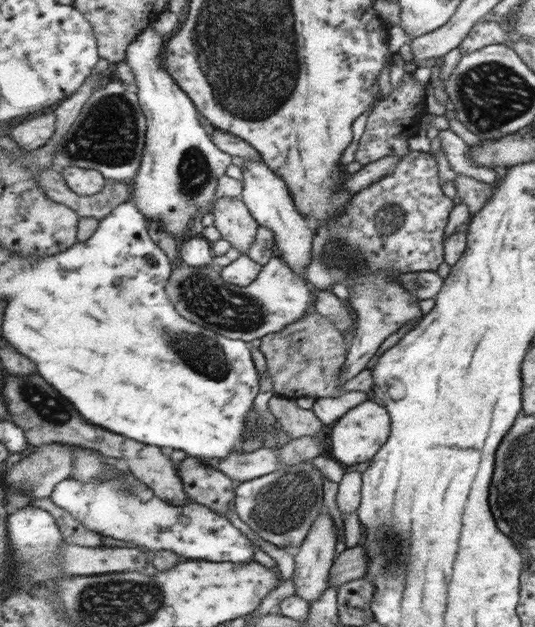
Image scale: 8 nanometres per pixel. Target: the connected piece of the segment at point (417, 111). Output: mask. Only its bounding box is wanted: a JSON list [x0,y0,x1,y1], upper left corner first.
[353,74,423,166]

